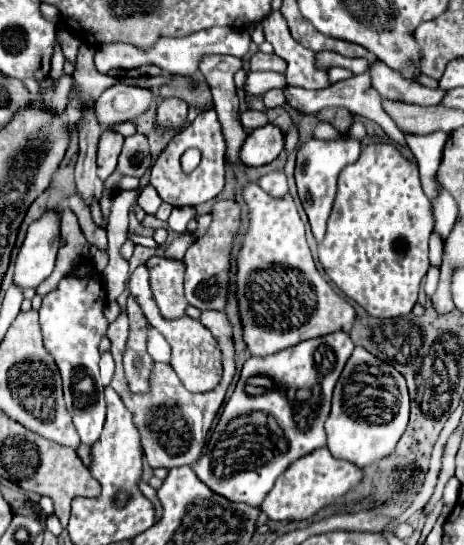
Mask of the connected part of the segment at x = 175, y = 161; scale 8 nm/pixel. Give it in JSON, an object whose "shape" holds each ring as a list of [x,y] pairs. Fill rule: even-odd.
{"shape":[[[210,108],[210,110],[200,112],[192,124],[188,124],[180,134],[176,134],[170,140],[166,150],[155,162],[156,164],[151,168],[150,184],[158,190],[160,198],[168,202],[170,206],[176,206],[176,208],[198,206],[216,198],[224,188],[224,142],[222,142],[216,110]],[[188,148],[198,148],[202,152],[202,160],[196,170],[192,170],[190,174],[184,174],[180,168],[180,156]]]}

